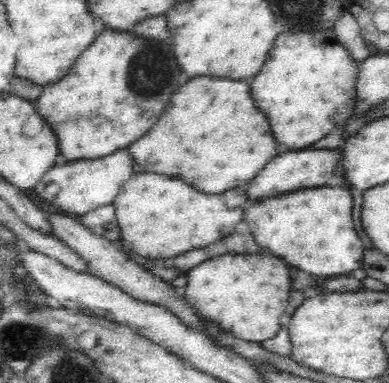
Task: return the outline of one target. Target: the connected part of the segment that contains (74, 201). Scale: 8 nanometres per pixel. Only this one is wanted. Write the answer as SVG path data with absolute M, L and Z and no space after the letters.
M119 148L111 152L111 155L101 156L95 160L61 159L45 172L29 194L40 205L55 208L64 214L82 215L111 203L119 195L122 183L131 178L133 164L134 160L127 148Z

